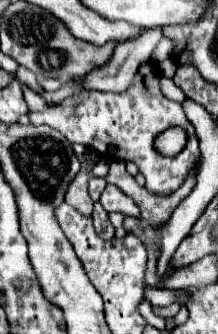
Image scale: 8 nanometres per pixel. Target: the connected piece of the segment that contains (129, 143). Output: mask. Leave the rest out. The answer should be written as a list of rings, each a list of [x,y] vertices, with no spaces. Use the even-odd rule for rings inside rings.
[[[143,61],[139,65],[135,81],[123,93],[79,91],[63,99],[59,105],[49,105],[45,111],[29,111],[27,115],[31,125],[53,127],[69,143],[81,143],[87,149],[93,149],[99,143],[99,145],[105,145],[107,151],[109,149],[123,151],[115,155],[119,155],[121,159],[133,161],[147,179],[145,187],[153,193],[173,193],[199,159],[199,141],[195,137],[193,125],[187,121],[183,107],[179,103],[163,97],[159,89],[159,67],[153,61]],[[171,125],[185,129],[187,145],[175,157],[157,155],[153,141],[159,133],[163,133]]]

